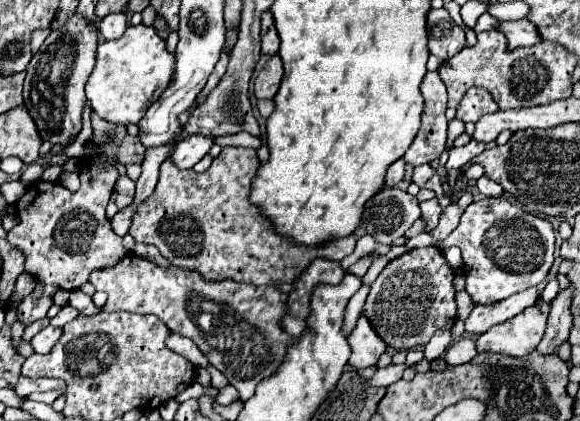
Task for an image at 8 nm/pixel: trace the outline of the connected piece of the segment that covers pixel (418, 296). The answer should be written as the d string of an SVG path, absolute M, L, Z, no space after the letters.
M430 246L430 248L414 248L414 250L406 252L406 254L402 254L400 258L392 260L378 274L378 278L370 286L370 294L366 298L362 314L370 320L372 328L376 330L376 334L388 346L392 346L396 350L412 350L412 348L424 346L424 344L430 342L432 334L438 328L448 328L454 322L454 318L456 318L456 302L454 302L456 290L452 286L452 280L454 280L454 272L448 266L442 250L438 250L434 246Z

